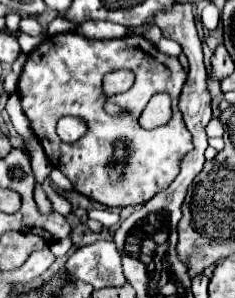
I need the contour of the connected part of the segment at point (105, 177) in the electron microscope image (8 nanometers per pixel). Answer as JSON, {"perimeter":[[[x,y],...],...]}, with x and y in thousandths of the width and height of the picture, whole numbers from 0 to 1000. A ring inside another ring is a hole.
{"perimeter":[[[294,104],[294,111],[200,124],[149,171],[123,178],[106,232],[89,245],[81,312],[89,312],[98,372],[132,413],[140,446],[157,453],[166,480],[191,500],[200,534],[217,540],[226,560],[268,574],[268,587],[302,607],[311,634],[370,654],[379,668],[404,668],[404,674],[455,688],[455,695],[540,695],[540,688],[626,681],[643,661],[702,641],[736,614],[745,587],[762,581],[770,534],[787,527],[787,513],[804,513],[821,500],[813,446],[796,440],[770,372],[753,359],[753,332],[762,332],[787,265],[796,265],[796,245],[770,225],[762,198],[685,178],[651,144],[634,144],[600,117],[532,117],[515,131],[413,138],[413,131],[370,131],[370,124],[336,117],[328,104]],[[481,232],[557,232],[574,245],[574,285],[532,312],[447,326],[438,258],[447,258],[447,245],[464,245]],[[660,312],[711,312],[728,326],[736,386],[685,426],[609,433],[591,419],[591,386],[617,366],[617,352],[634,346],[626,332],[643,332]],[[447,346],[489,346],[489,352],[523,359],[532,386],[464,386],[447,372]],[[277,386],[319,386],[319,393],[345,393],[370,406],[370,426],[379,426],[370,446],[319,480],[268,480],[251,466],[251,453],[234,446],[243,406]]]}

